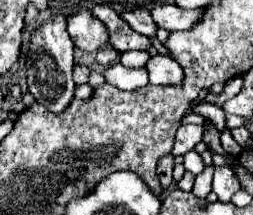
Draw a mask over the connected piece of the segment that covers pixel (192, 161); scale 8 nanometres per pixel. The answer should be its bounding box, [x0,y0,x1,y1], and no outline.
[184,152,204,174]

